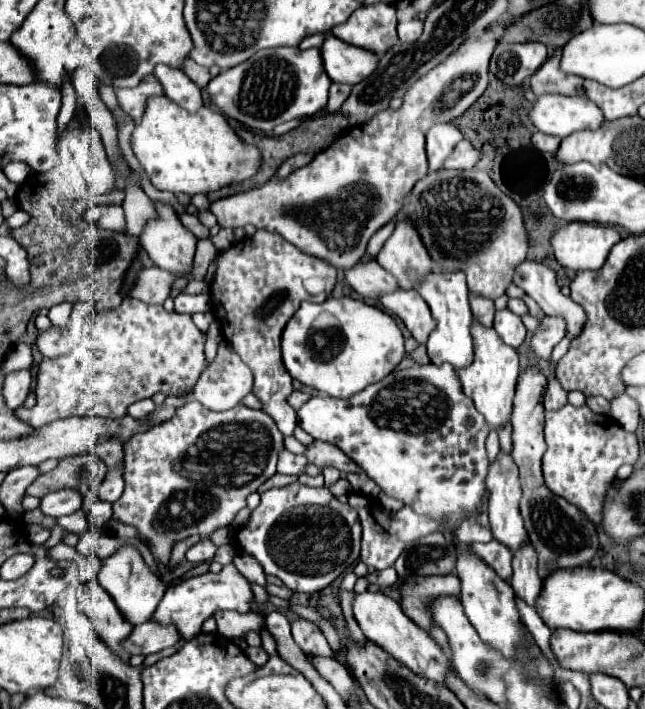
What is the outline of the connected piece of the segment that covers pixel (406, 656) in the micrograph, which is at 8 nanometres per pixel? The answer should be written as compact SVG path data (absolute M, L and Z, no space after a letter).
M381 592L355 594L355 598L353 598L353 616L355 616L357 624L361 626L363 634L371 642L385 648L391 656L401 660L405 666L413 668L417 674L423 674L431 680L437 680L437 682L445 684L445 676L453 670L451 664L441 654L435 640L425 630L421 630L413 620L409 620L405 616L405 612L403 612L403 608L397 600L393 600L391 596L381 594Z

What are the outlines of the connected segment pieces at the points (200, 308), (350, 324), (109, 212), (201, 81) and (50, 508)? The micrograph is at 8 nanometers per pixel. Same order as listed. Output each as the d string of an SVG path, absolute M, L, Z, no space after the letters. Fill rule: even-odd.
M177 294L174 298L174 311L181 314L195 314L195 312L207 312L209 310L209 296L199 294Z
M343 296L327 298L323 304L303 302L283 330L281 352L287 372L301 384L333 398L349 398L369 384L385 378L385 374L389 374L401 362L405 346L403 334L389 314L365 304L363 300ZM321 314L335 316L337 326L329 332L321 330L321 334L329 334L329 340L321 338L321 342L315 344L315 336L319 332L313 328L313 324ZM331 334L337 338L337 344L331 344Z
M91 206L85 212L89 224L95 228L105 228L105 230L125 230L125 212L121 206Z
M185 60L183 62L183 66L181 66L181 70L193 80L193 82L197 82L199 84L199 88L205 88L207 86L207 82L211 80L211 76L209 76L209 70L207 68L201 68L199 64L195 64L193 60Z
M57 490L57 492L49 492L47 496L41 498L39 510L45 516L59 518L59 516L73 514L75 510L81 508L81 504L83 504L81 492L77 492L77 490Z

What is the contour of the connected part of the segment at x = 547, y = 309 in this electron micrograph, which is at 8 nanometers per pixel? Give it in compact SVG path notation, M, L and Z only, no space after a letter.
M525 258L521 264L515 266L513 284L523 288L525 294L531 296L547 316L565 316L569 338L579 336L585 324L585 312L581 312L579 304L561 294L555 272L547 264Z

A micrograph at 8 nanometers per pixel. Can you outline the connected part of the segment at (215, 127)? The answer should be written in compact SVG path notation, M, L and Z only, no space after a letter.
M151 96L147 100L143 118L131 134L131 146L139 164L147 172L151 184L157 190L169 190L173 194L207 194L225 184L231 184L233 180L245 180L245 176L251 176L253 168L257 168L257 148L245 148L245 144L241 144L239 136L231 130L223 114L207 106L201 106L197 112L187 112L167 96Z

